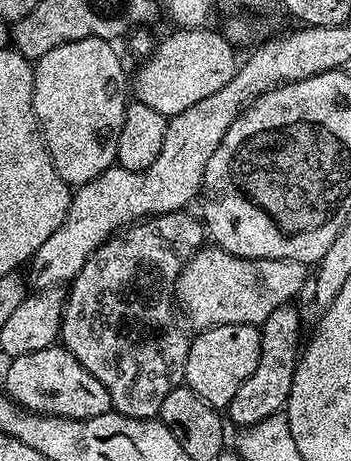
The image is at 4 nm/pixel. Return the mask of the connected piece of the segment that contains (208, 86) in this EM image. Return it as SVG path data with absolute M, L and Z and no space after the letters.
M209 26L183 27L174 29L167 39L159 38L151 55L145 56L138 67L138 72L132 75L132 95L135 100L164 116L184 113L184 109L196 105L196 101L204 101L204 97L212 97L212 93L224 89L228 81L237 73L240 66L239 56L234 56L235 44L221 30L210 31Z

